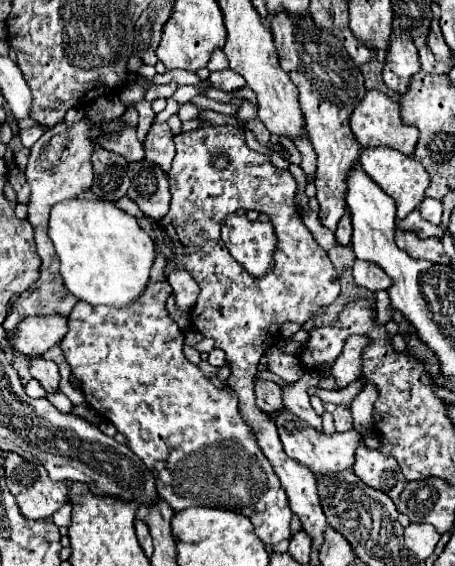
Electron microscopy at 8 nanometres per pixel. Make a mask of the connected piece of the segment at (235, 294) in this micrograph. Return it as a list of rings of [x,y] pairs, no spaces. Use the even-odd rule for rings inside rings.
[[[206,126],[174,136],[174,144],[176,158],[168,172],[170,192],[174,192],[174,198],[170,202],[168,216],[164,216],[158,224],[166,230],[174,244],[172,264],[188,270],[200,286],[200,296],[190,312],[190,320],[202,336],[214,338],[216,348],[226,352],[226,360],[232,368],[228,386],[236,388],[240,412],[256,430],[260,448],[274,466],[282,488],[288,494],[292,514],[300,518],[302,530],[312,538],[312,548],[320,550],[328,522],[322,512],[316,476],[284,454],[276,424],[268,420],[260,408],[256,408],[254,374],[264,352],[278,340],[278,330],[284,322],[304,324],[320,306],[328,306],[338,298],[338,274],[326,250],[316,244],[310,230],[302,222],[294,202],[296,180],[292,174],[272,166],[268,156],[250,150],[244,142],[242,130],[232,126]],[[216,152],[228,154],[230,164],[226,170],[212,168],[210,162]],[[237,209],[268,214],[276,228],[278,246],[274,252],[274,268],[264,278],[250,276],[230,256],[220,238],[222,222]]]

